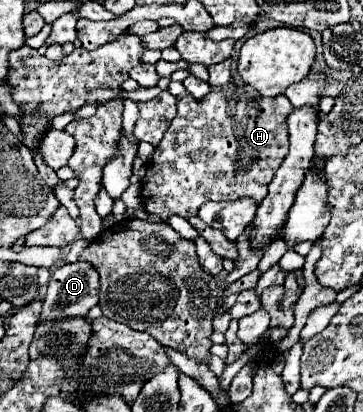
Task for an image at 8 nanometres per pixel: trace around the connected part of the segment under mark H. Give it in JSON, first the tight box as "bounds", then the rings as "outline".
{"bounds":[141,82,293,222],"outline":[[[235,82],[211,90],[201,100],[193,98],[191,94],[179,96],[177,116],[167,128],[161,144],[155,148],[151,164],[147,166],[147,174],[141,178],[141,198],[147,214],[169,222],[173,214],[181,218],[197,216],[197,210],[209,200],[231,202],[251,198],[259,204],[265,198],[267,186],[289,148],[289,134],[285,126],[289,110],[293,110],[293,106],[283,94],[265,98],[253,86],[237,86]]]}

